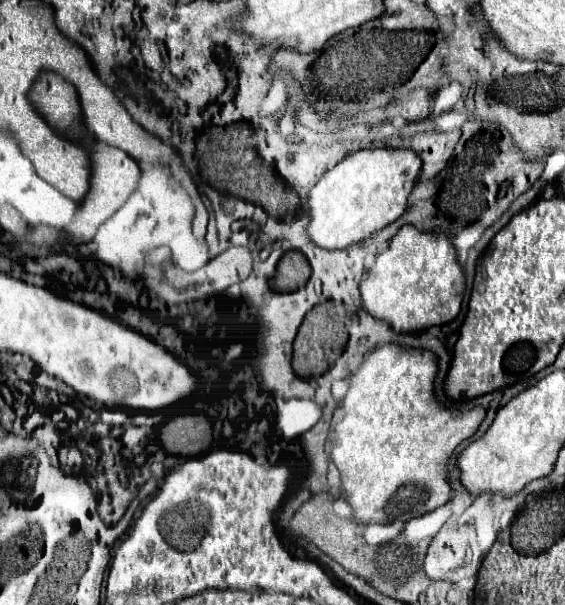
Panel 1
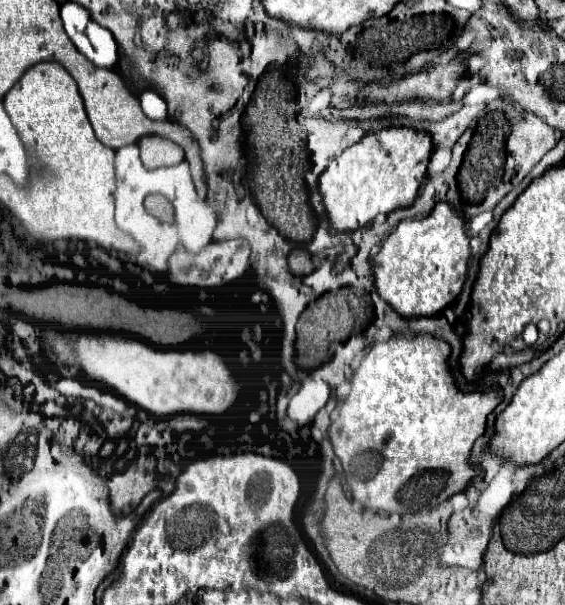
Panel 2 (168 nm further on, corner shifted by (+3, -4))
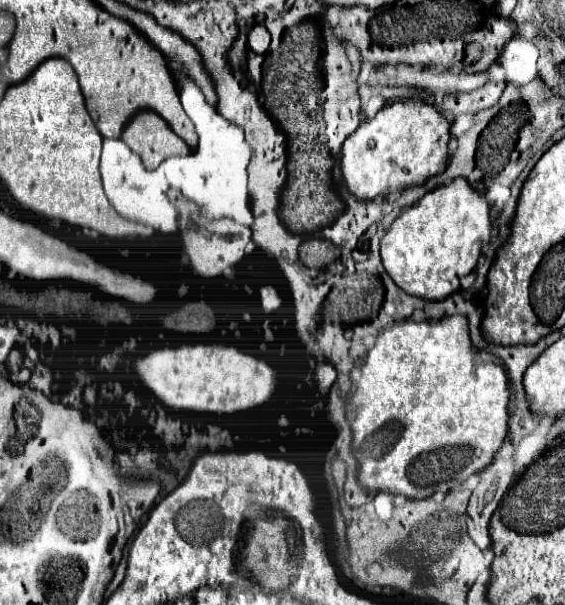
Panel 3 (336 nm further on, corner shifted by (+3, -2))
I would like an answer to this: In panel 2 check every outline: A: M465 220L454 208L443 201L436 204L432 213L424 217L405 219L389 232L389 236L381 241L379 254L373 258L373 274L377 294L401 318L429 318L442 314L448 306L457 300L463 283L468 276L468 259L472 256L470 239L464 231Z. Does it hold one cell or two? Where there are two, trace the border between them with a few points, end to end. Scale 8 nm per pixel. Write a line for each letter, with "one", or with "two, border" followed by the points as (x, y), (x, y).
A: one

